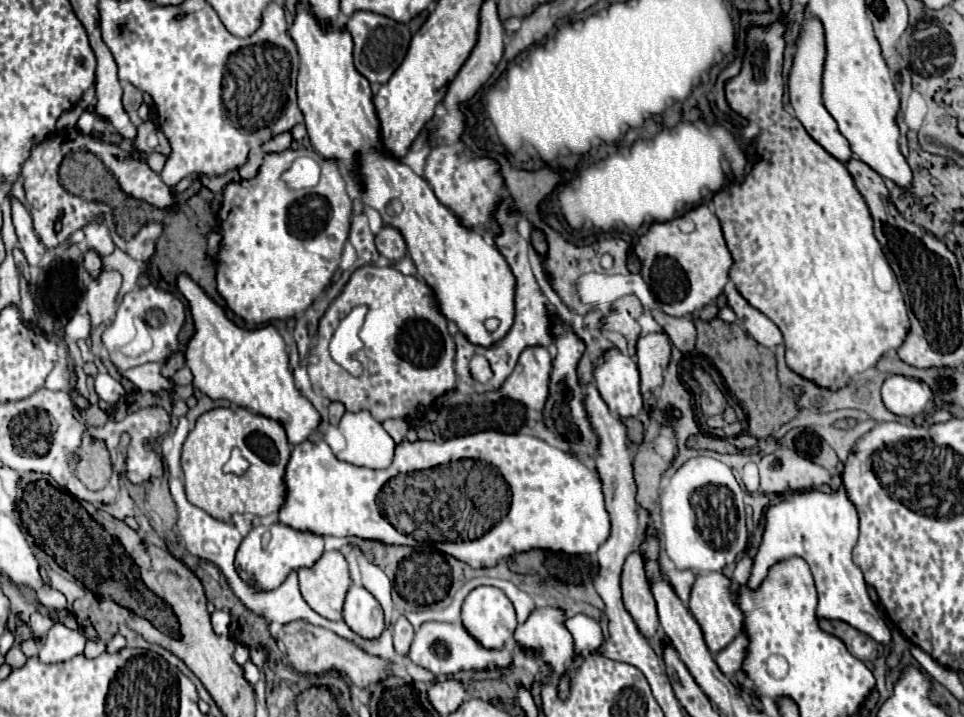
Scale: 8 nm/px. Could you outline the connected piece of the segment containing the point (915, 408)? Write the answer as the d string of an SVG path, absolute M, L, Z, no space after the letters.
M892 374L882 384L882 402L896 416L918 416L932 398L930 388L908 376Z

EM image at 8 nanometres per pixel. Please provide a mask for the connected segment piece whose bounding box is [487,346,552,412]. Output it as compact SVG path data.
M526 348L502 388L498 392L487 393L487 397L493 402L498 401L498 398L512 398L532 410L542 412L550 394L550 374L552 356L548 348Z

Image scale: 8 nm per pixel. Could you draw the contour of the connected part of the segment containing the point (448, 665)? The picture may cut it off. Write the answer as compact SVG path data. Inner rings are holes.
M426 622L414 636L414 644L410 648L410 660L416 662L418 666L438 674L438 676L452 676L462 670L476 670L476 672L486 672L490 670L490 662L496 668L512 668L512 662L516 654L526 654L532 656L534 660L538 658L536 652L528 654L524 646L514 642L512 648L484 648L468 630L462 626L462 622Z

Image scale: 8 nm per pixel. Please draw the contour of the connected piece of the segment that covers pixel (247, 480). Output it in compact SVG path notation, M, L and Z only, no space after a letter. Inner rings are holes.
M212 408L196 420L194 430L190 430L182 446L180 460L184 470L186 498L218 520L228 520L236 512L268 516L272 512L278 512L278 508L282 506L282 476L288 458L290 444L280 422L262 414L254 414L246 408ZM232 448L240 448L242 456L250 462L250 468L242 476L236 476L232 472L226 474L222 470Z

